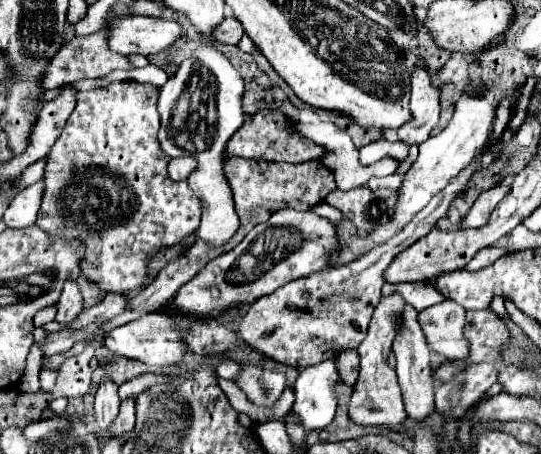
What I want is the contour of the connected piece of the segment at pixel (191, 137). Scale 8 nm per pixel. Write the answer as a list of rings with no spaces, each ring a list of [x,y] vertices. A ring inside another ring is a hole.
[[[199,47],[195,59],[185,59],[177,73],[159,89],[157,111],[161,115],[159,145],[169,157],[189,155],[197,161],[187,183],[197,191],[203,207],[197,237],[207,245],[221,247],[237,231],[237,215],[227,205],[227,177],[223,177],[225,147],[231,135],[243,125],[243,79],[229,59],[215,47]]]

